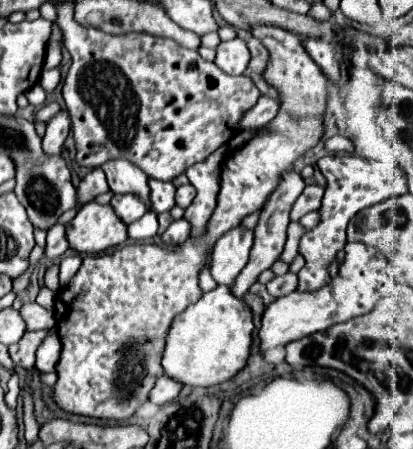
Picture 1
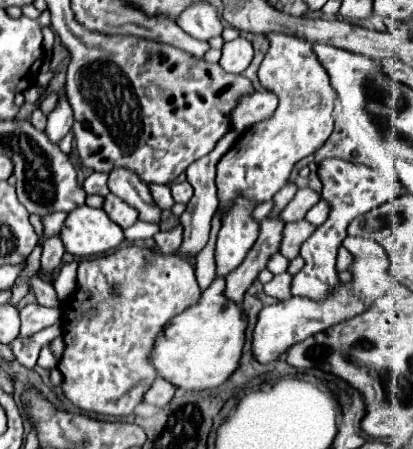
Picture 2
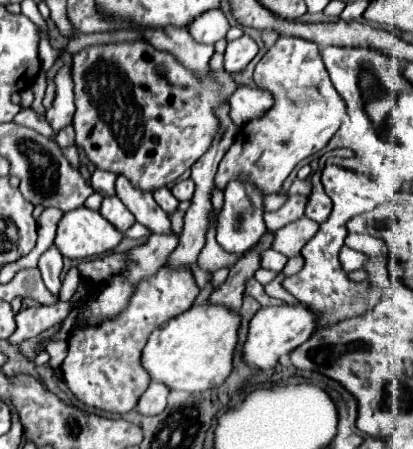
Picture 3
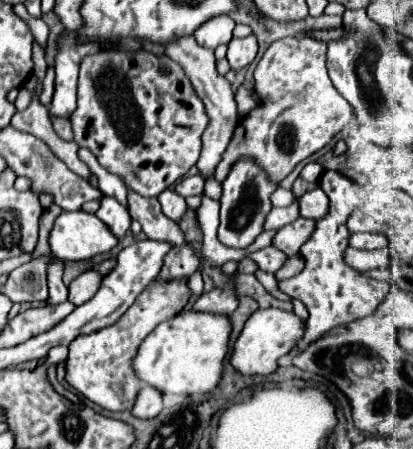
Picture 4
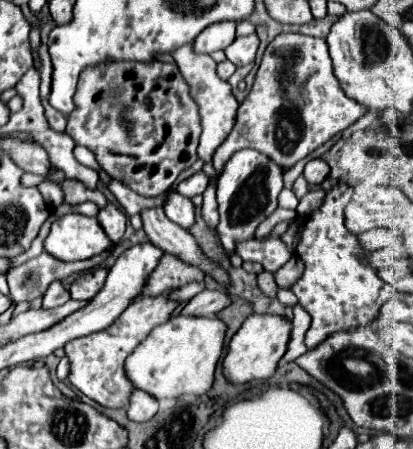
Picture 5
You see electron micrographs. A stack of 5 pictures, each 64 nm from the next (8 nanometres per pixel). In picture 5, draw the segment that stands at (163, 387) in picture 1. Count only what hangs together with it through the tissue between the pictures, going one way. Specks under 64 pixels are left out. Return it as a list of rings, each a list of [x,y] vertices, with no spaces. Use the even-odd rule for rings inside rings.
[[[136,390],[132,394],[130,406],[128,406],[128,418],[134,422],[146,422],[158,412],[158,400],[150,396],[144,390]]]

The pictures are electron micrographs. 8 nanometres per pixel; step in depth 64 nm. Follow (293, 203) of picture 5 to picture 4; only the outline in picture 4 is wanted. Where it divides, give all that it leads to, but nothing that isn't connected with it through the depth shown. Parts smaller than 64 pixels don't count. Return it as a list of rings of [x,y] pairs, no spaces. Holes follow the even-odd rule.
[[[278,188],[272,194],[272,206],[288,206],[288,204],[292,204],[292,200],[294,200],[294,194],[284,188]]]

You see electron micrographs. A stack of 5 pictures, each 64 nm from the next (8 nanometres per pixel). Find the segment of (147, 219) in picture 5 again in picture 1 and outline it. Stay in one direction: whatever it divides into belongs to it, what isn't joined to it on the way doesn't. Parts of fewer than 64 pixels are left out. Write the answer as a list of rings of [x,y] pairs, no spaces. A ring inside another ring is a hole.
[[[108,160],[102,166],[106,178],[108,178],[108,186],[110,190],[114,190],[116,194],[136,194],[140,196],[140,200],[148,204],[148,176],[132,162],[128,160]]]

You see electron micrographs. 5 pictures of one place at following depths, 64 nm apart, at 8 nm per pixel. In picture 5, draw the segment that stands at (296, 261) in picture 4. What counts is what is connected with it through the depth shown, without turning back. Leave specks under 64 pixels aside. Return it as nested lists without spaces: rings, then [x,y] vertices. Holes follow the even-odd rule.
[[[296,254],[274,274],[274,278],[276,278],[276,284],[280,286],[280,288],[288,288],[290,284],[294,284],[300,276],[302,276],[302,272],[304,272],[304,262],[300,260],[300,258],[296,258]]]

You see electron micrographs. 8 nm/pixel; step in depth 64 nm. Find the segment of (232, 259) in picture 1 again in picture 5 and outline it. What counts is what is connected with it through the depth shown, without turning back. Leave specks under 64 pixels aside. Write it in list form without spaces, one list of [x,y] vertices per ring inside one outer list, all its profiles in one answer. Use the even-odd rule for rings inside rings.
[[[256,150],[236,152],[232,160],[228,160],[222,176],[218,178],[218,210],[220,210],[220,224],[218,236],[220,244],[226,250],[234,250],[238,242],[252,240],[258,224],[276,210],[276,198],[282,190],[282,172],[272,164],[266,156],[260,156]]]

